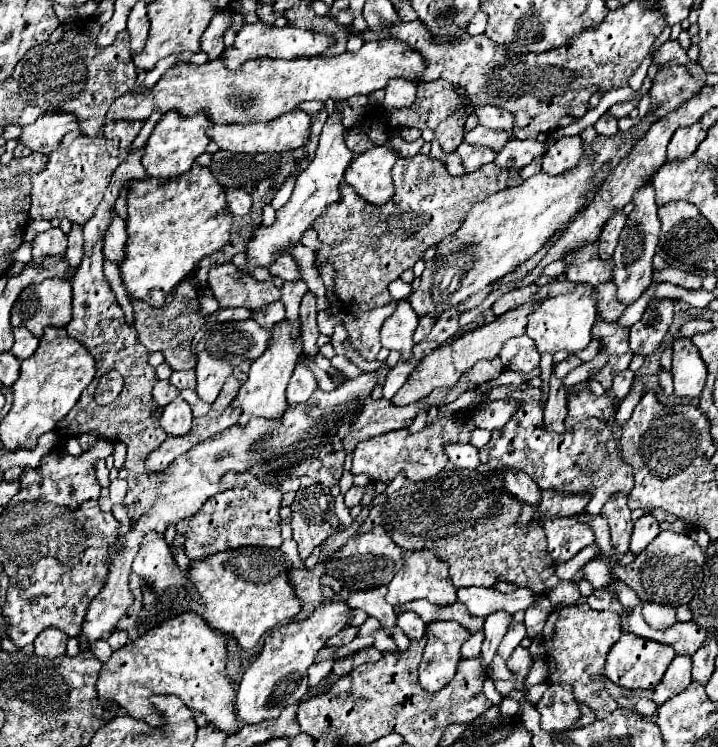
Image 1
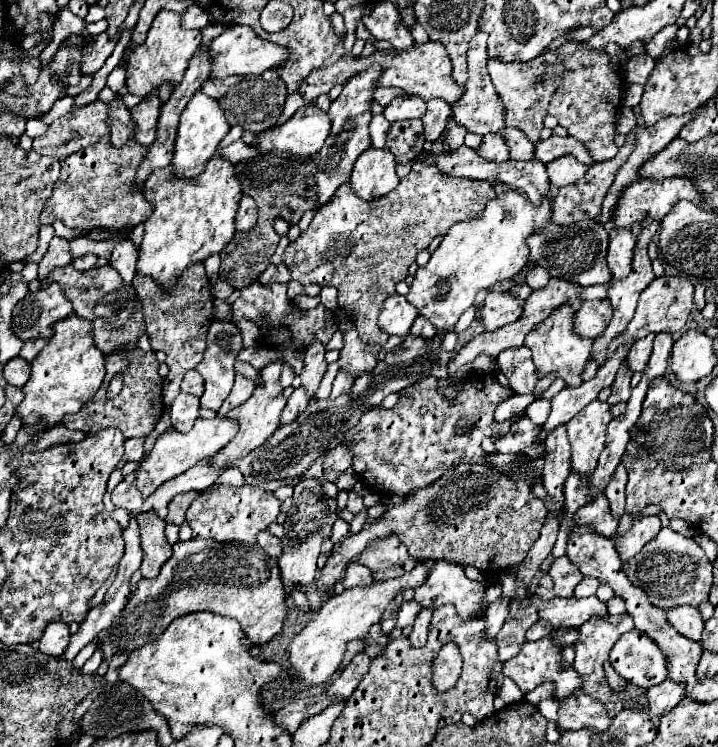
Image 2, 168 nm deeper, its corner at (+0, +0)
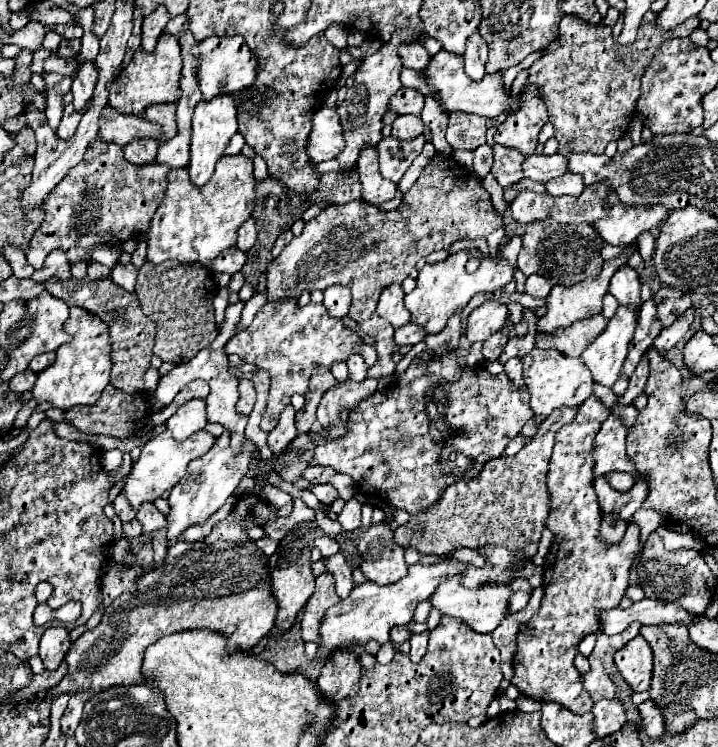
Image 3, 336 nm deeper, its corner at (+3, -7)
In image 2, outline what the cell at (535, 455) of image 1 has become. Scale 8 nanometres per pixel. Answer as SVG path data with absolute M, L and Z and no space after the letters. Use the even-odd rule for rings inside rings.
M521 417L511 425L511 431L501 437L495 447L499 453L515 453L515 455L527 455L531 459L539 459L541 453L545 451L545 445L537 441L537 433L541 427L533 425L529 417Z

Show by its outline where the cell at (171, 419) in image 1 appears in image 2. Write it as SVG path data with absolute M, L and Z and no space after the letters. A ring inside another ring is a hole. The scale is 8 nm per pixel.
M179 393L171 405L171 423L179 433L185 433L193 427L199 417L199 397L189 393Z

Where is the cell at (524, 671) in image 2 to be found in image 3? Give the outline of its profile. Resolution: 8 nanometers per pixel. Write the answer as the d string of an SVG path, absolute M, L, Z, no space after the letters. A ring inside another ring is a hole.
M590 396L586 402L580 404L580 412L574 418L574 422L562 426L556 432L556 444L550 458L550 470L548 470L548 494L550 494L550 516L546 520L546 528L554 534L554 544L550 548L550 554L544 562L544 598L538 614L530 620L528 628L534 630L532 636L526 636L524 632L518 634L518 650L512 660L514 676L512 684L520 690L520 694L534 698L538 702L558 702L564 708L568 708L574 714L586 714L592 710L594 700L590 694L582 688L582 674L574 668L574 656L578 654L576 644L586 634L598 634L598 618L596 614L606 608L616 608L620 598L624 596L628 588L628 574L630 568L642 548L640 542L640 528L638 524L630 522L626 528L624 538L618 544L604 544L598 540L598 530L602 521L602 512L596 492L594 492L594 436L598 434L602 422L610 416L610 410L602 400L596 396Z

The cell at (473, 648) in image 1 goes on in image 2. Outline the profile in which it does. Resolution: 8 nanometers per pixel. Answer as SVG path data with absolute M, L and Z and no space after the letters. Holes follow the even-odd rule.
M499 597L495 603L491 603L487 607L487 613L485 613L485 621L489 623L489 637L495 637L495 633L503 627L507 615L509 615L509 603L511 599L509 597Z

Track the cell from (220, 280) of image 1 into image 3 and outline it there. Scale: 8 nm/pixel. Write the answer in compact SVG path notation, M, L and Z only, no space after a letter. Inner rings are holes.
M278 300L266 302L264 308L254 316L252 324L244 330L238 330L226 344L228 354L238 354L244 362L254 364L262 370L268 370L272 376L268 406L262 414L260 428L270 432L284 406L290 404L292 394L304 394L308 390L308 378L312 366L322 364L330 368L332 362L344 362L348 354L356 354L354 344L360 340L342 320L328 316L322 304L308 304L300 308L296 300Z

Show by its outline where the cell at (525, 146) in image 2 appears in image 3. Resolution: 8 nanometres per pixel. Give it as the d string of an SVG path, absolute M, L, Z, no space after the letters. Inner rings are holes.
M532 154L524 158L522 172L524 172L524 178L536 180L536 182L548 182L550 178L556 178L562 172L566 172L566 158L560 154L552 154L552 156Z

